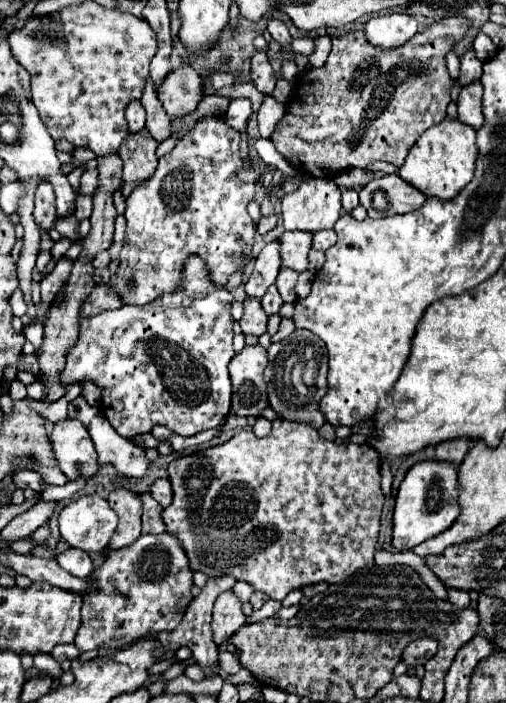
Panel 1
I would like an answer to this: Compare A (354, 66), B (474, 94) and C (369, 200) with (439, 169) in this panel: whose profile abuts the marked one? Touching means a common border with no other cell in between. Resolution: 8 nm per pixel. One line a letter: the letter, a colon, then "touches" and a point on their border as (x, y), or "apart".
A: touches (419, 139)
B: touches (467, 124)
C: touches (410, 184)

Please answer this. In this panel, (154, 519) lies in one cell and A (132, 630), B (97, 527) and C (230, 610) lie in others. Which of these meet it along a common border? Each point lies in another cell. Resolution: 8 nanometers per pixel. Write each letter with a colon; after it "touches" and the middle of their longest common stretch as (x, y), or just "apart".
A: touches (152, 534)
B: apart
C: apart

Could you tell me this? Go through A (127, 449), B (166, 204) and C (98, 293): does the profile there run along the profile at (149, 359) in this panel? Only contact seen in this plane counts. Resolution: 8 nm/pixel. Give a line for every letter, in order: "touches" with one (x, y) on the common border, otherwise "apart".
A: touches (112, 426)
B: touches (181, 279)
C: touches (90, 316)

